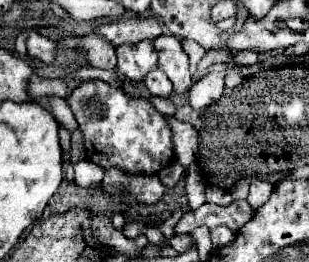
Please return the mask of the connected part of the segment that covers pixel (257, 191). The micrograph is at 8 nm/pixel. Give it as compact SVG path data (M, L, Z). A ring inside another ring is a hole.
M252 179L246 201L252 205L252 209L258 209L258 207L262 207L268 201L268 197L272 195L272 189L274 189L272 183L260 181L260 179Z

